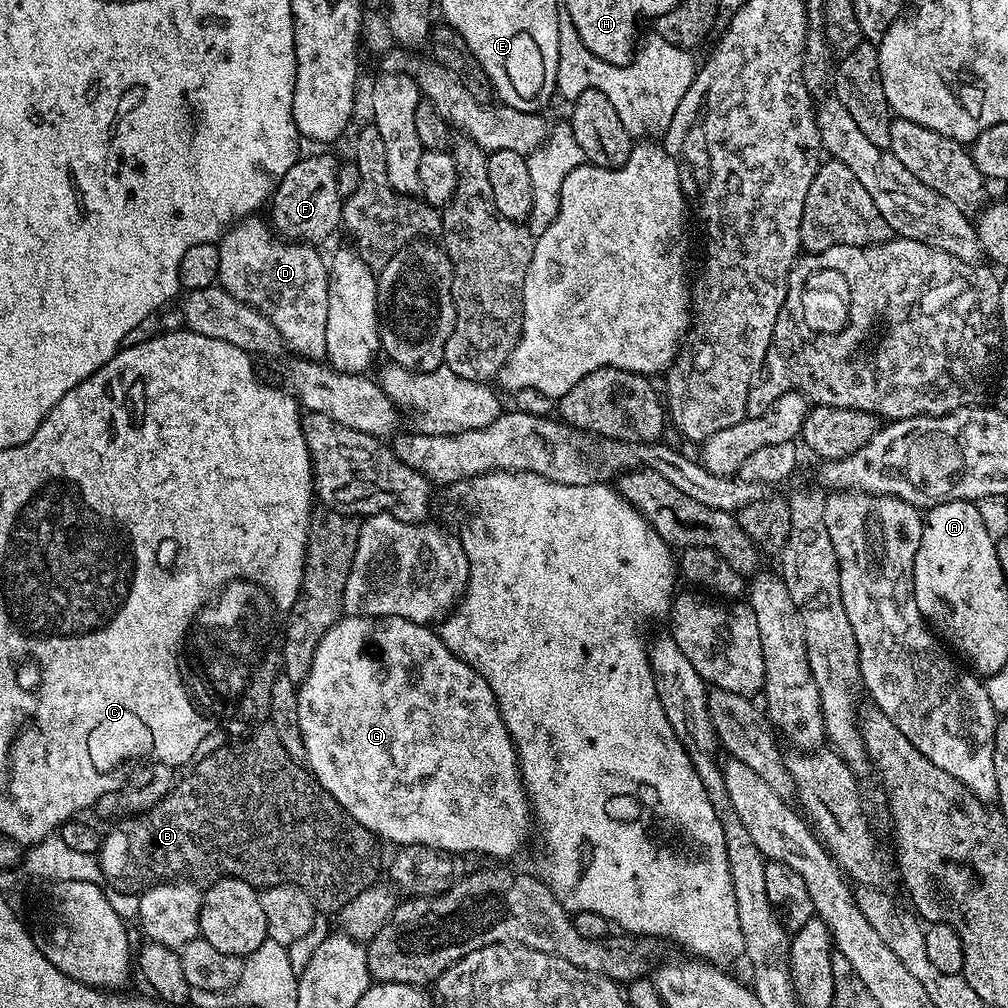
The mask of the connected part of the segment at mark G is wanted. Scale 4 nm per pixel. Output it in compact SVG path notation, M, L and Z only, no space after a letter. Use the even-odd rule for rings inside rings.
M341 615L334 626L330 626L330 630L326 630L326 634L322 638L322 642L318 642L318 650L314 654L314 662L310 666L310 674L306 674L306 678L298 686L298 726L302 726L302 742L306 746L306 768L312 774L317 784L321 784L330 795L338 801L346 810L346 814L353 816L362 826L366 826L366 830L370 830L381 841L394 844L393 846L403 846L408 844L420 844L422 847L437 848L438 851L446 851L457 854L465 854L464 852L481 852L484 856L497 856L497 861L504 862L507 856L512 856L524 843L528 840L532 828L534 832L534 817L532 815L532 805L528 802L528 791L524 788L524 780L520 776L520 763L516 757L516 747L510 738L510 734L506 730L506 722L500 713L498 702L494 698L494 690L490 690L490 686L486 682L486 678L482 678L482 674L478 674L469 664L462 662L453 652L447 648L440 640L439 635L431 627L415 624L406 618L398 618L397 616L350 616Z

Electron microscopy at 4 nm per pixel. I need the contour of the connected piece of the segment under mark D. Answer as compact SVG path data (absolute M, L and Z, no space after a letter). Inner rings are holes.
M253 214L245 216L243 220L237 220L218 241L220 250L220 278L218 281L219 287L224 288L234 298L238 298L242 302L246 302L250 306L254 306L262 314L266 314L266 318L270 318L270 322L274 322L274 330L278 330L278 334L282 334L285 345L289 349L292 348L297 357L306 360L323 361L326 357L326 306L328 305L328 269L329 265L315 252L313 245L308 242L281 242L279 239L272 240L274 237L273 229L270 227L267 219L259 220L259 215Z

